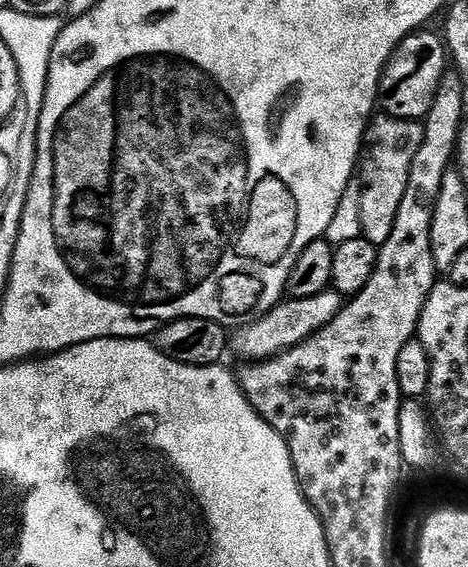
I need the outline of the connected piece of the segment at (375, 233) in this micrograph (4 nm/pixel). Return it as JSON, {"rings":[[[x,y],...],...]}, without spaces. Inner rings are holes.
{"rings":[[[377,116],[369,123],[359,159],[359,182],[363,196],[361,233],[373,246],[383,248],[391,240],[391,232],[395,232],[399,204],[403,204],[403,196],[411,180],[411,168],[424,139],[424,125],[412,118]]]}

